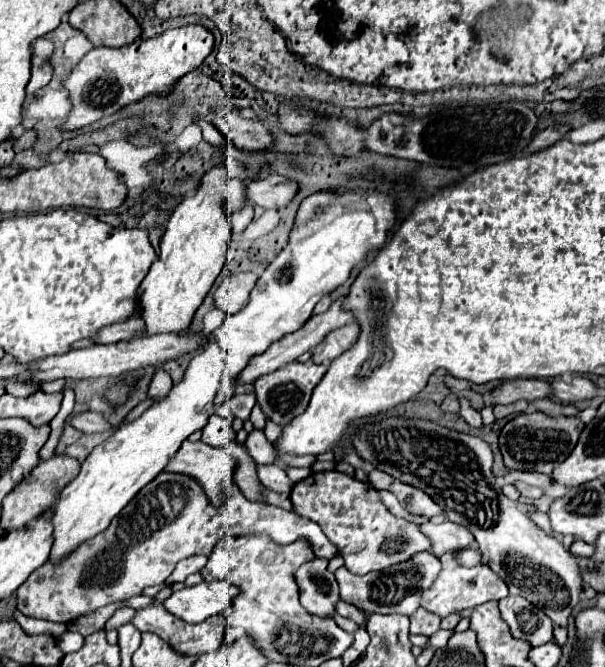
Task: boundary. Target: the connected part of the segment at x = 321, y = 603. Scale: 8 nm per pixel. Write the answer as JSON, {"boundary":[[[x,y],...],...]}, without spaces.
{"boundary":[[[314,559],[296,571],[302,607],[320,617],[332,617],[336,613],[334,603],[340,601],[336,577],[326,567],[328,559]]]}

